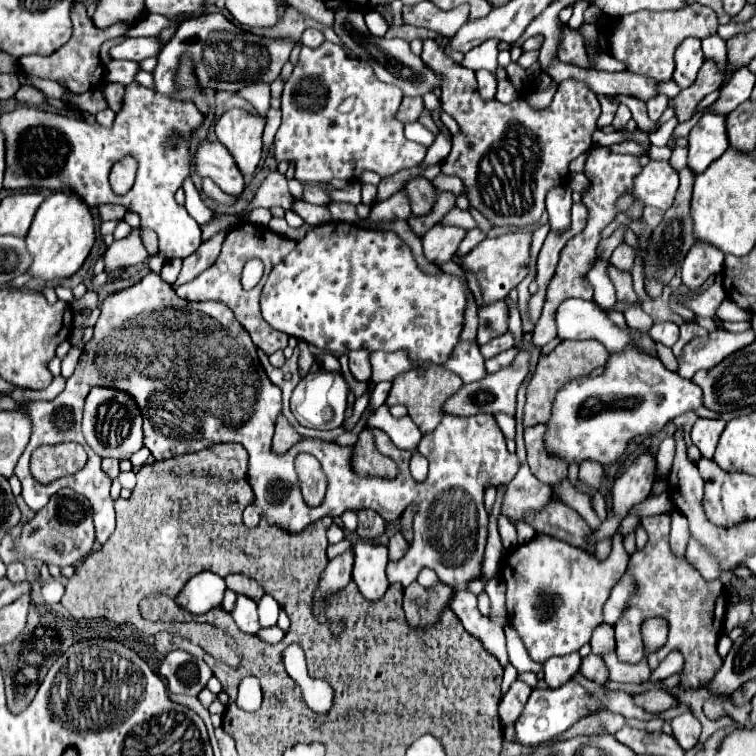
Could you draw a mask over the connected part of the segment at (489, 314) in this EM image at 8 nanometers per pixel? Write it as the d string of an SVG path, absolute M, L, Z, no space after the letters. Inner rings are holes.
M505 300L493 302L489 306L479 308L479 332L477 342L485 344L507 332L509 324L509 304Z

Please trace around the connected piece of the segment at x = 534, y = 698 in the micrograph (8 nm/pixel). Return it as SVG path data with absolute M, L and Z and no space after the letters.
M575 682L563 684L555 690L535 688L531 692L521 716L517 718L517 724L515 724L517 742L521 746L537 746L541 742L551 742L551 740L559 738L567 728L571 728L581 716L585 716L589 712L597 712L597 710L601 710L601 704L595 698L591 698L583 686L579 686Z

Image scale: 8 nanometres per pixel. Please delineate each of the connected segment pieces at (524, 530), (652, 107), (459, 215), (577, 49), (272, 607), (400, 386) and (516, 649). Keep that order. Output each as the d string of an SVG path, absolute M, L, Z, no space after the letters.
M519 520L519 522L515 524L515 528L517 528L517 536L519 536L519 542L521 542L521 544L529 542L529 540L535 536L535 530L533 530L527 522L523 522L523 520Z
M655 96L653 100L649 100L647 102L647 110L649 110L649 118L653 118L655 122L661 118L661 114L665 112L665 108L667 108L667 104L669 104L669 98L667 96Z
M453 208L439 224L455 224L455 226L461 226L461 228L475 228L477 224L475 224L475 220L473 220L473 216L469 214L469 210L461 210L461 208Z
M561 24L561 32L563 32L563 36L561 36L561 42L557 48L559 60L587 68L587 52L583 46L581 34L577 30L571 30L567 24Z
M265 594L259 602L257 602L257 608L259 608L259 622L261 626L273 626L277 624L277 616L279 616L279 604L275 598L271 598L269 594Z
M431 364L425 370L425 374L419 374L417 370L409 370L409 372L399 374L393 380L393 388L391 388L385 404L387 406L395 406L395 404L407 406L409 416L413 418L413 422L419 426L419 430L423 434L427 434L427 432L433 432L437 428L437 424L443 418L443 404L445 404L445 400L449 400L459 388L461 388L461 378L459 376L447 372L441 366L433 366Z
M505 626L505 636L507 636L509 660L511 660L511 664L517 668L517 672L529 670L529 672L535 672L535 674L537 674L537 672L541 670L541 664L537 664L537 662L533 662L533 660L529 658L527 650L525 650L525 646L523 646L523 642L521 642L521 638L519 638L519 634L515 632L513 626Z

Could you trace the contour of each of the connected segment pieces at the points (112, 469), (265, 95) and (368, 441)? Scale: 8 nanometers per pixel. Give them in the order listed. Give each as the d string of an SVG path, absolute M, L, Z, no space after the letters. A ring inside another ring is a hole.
M114 458L102 459L103 471L112 479L116 479L120 473L119 460Z
M251 84L251 86L245 86L245 88L241 88L239 92L237 92L237 96L239 98L243 98L243 100L247 100L255 110L257 110L257 114L259 116L263 116L263 118L267 118L267 110L269 110L269 86L265 86L265 84Z
M361 432L357 446L355 446L355 456L353 456L353 464L359 472L369 470L371 474L379 474L379 476L393 476L395 472L395 464L381 456L375 448L373 448L373 436L369 436L369 432Z

